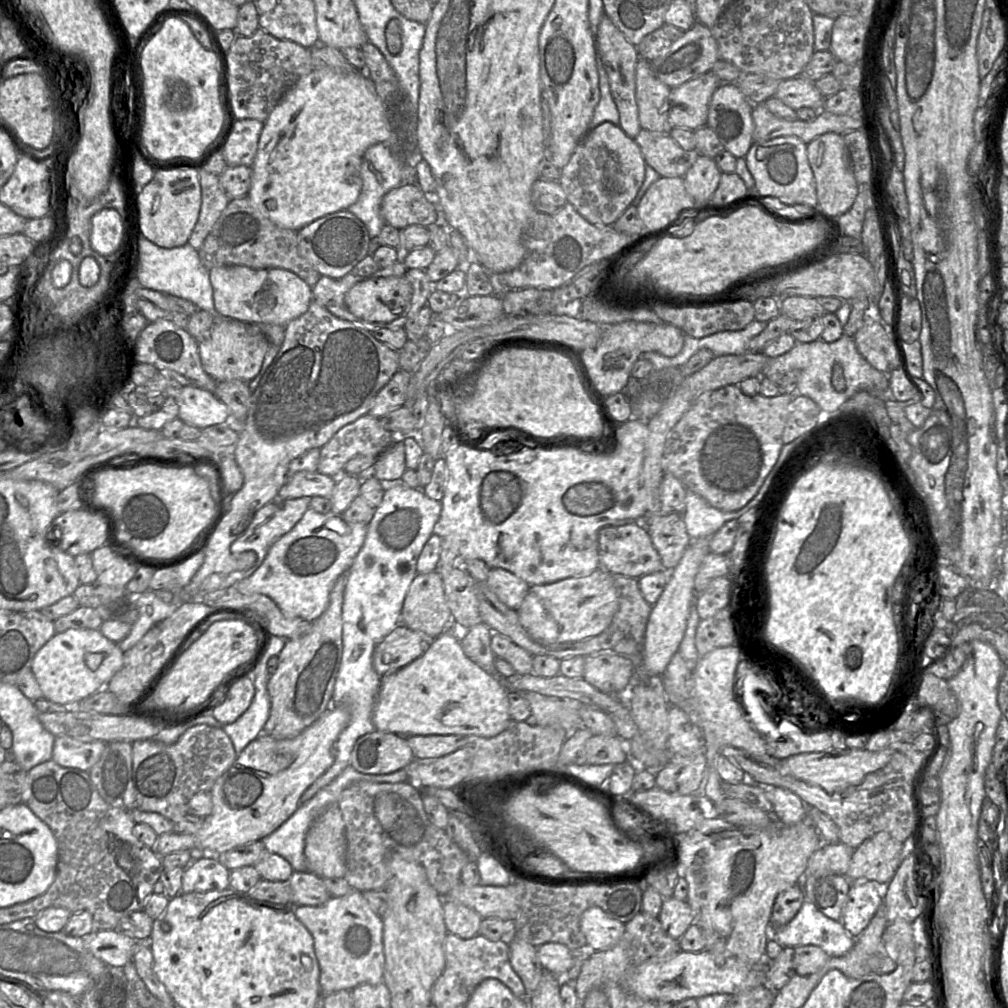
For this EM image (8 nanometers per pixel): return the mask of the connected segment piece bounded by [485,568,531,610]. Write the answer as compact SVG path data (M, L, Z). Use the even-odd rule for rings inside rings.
M491 568L485 581L489 589L507 607L517 610L530 589L530 585L511 572Z

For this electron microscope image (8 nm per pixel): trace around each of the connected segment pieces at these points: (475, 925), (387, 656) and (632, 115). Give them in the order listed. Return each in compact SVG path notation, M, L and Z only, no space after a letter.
M443 900L444 922L448 933L469 939L479 935L482 917L473 909L454 900Z
M399 623L375 646L373 669L379 676L397 671L419 658L429 641L421 633Z
M605 13L598 26L596 47L609 78L611 95L619 111L619 126L629 137L635 139L642 129L636 101L636 66L640 58L636 45L629 42L623 32Z

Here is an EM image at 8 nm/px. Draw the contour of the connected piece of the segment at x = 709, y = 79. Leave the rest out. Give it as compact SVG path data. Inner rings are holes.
M711 71L671 89L669 120L673 127L697 130L707 125L711 97L721 84Z

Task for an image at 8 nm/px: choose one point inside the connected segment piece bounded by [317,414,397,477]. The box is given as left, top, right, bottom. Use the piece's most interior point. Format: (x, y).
(365, 436)

